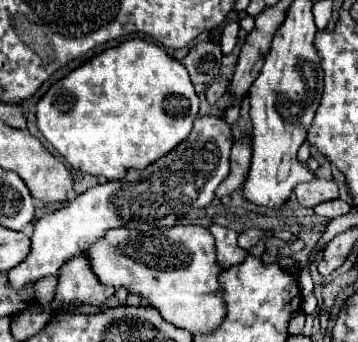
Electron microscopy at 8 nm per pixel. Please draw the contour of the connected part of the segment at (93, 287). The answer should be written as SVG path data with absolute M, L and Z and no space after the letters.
M81 254L69 260L61 268L53 308L57 308L61 302L71 302L71 300L101 306L111 294L115 294L115 288L107 288L105 284L101 284L101 280L93 274L89 266L89 258Z

